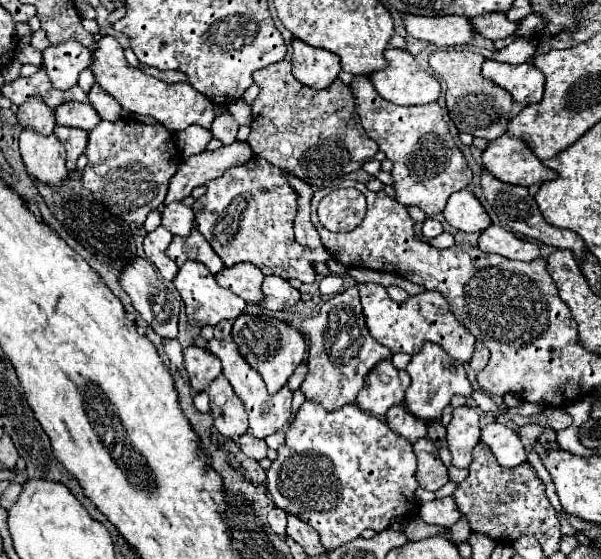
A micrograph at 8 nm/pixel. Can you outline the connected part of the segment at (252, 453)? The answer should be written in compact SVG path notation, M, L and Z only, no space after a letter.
M251 433L241 435L239 447L241 447L241 451L243 451L247 457L251 457L251 459L257 459L257 461L259 461L259 459L267 457L267 443L265 443L263 439L253 437Z

